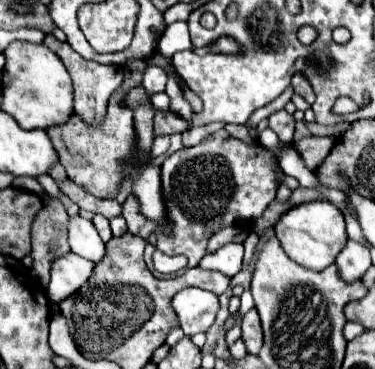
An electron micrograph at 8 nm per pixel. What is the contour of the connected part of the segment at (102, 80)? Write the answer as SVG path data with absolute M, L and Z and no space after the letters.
M48 34L44 38L44 44L48 44L50 50L62 58L68 74L72 76L72 84L74 84L74 112L78 112L82 118L86 118L88 124L102 122L102 118L106 114L108 98L122 84L122 78L124 78L122 68L120 66L112 66L112 64L98 64L94 60L86 60L68 42L60 42L52 34Z

